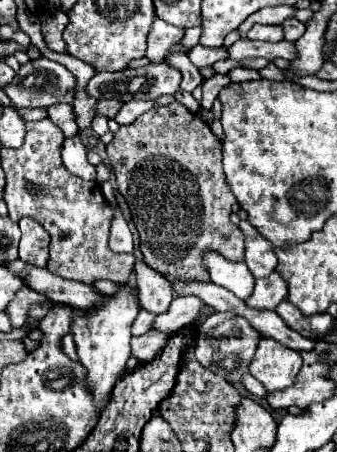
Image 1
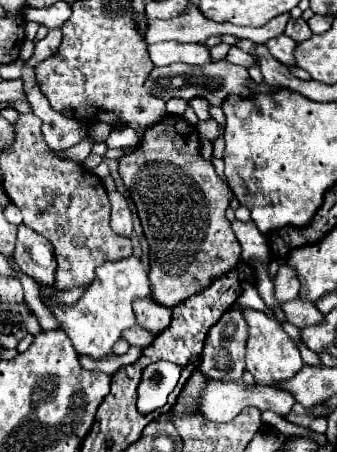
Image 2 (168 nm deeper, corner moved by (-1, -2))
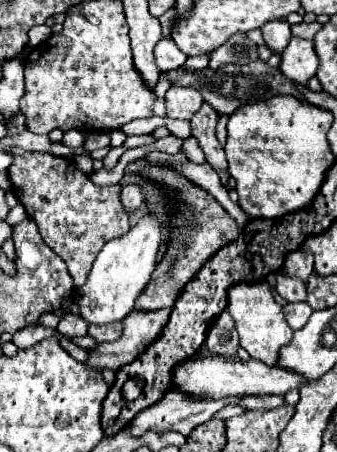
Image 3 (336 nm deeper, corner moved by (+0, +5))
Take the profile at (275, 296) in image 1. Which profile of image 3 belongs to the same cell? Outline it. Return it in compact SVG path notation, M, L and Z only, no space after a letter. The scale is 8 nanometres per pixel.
M303 251L289 253L287 259L285 259L285 265L283 265L281 273L285 277L297 277L303 283L307 283L307 279L313 273L313 255L311 253L303 253Z

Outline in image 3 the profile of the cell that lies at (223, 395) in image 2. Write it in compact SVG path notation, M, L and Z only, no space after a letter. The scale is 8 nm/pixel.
M171 389L169 393L165 393L163 399L159 399L155 405L151 405L149 409L141 411L131 423L129 423L129 431L133 435L141 435L149 429L153 431L179 431L183 435L189 435L197 425L201 423L207 423L209 419L215 417L215 413L219 413L223 407L227 405L237 405L243 397L223 397L223 399L217 399L217 401L211 401L211 399L205 399L205 401L193 401L193 397L185 397L185 393L181 393L181 389Z

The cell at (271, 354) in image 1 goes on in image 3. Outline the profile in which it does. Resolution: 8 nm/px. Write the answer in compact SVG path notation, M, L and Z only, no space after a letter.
M261 281L261 283L237 283L229 289L227 293L229 305L227 311L235 319L237 333L241 337L241 347L257 361L263 361L267 365L275 365L281 345L287 345L293 339L293 329L287 325L281 307L275 303L271 295L271 287Z

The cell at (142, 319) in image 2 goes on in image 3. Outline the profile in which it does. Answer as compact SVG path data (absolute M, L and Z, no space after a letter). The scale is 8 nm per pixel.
M157 309L157 311L133 311L123 321L123 335L113 343L101 343L89 353L87 365L95 369L113 369L117 371L125 363L137 359L143 349L153 343L163 325L169 321L171 309Z

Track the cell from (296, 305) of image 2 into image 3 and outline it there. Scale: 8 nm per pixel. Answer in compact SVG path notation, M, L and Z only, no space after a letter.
M277 275L277 291L289 303L305 301L305 283L299 281L299 279Z

